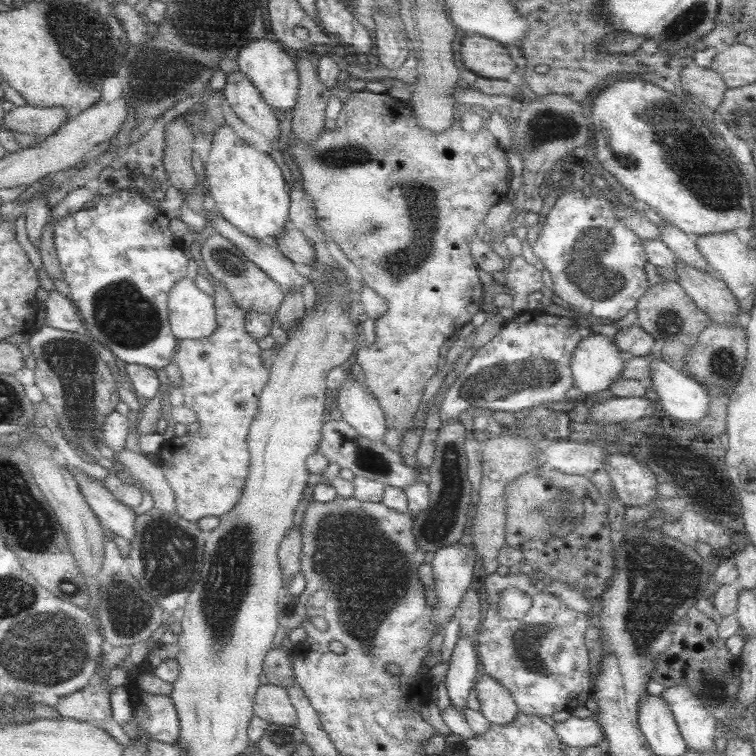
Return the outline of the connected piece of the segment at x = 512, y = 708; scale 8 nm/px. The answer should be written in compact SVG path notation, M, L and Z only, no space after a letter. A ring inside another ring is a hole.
M481 672L475 688L479 690L481 700L481 712L497 726L513 724L517 716L521 714L521 708L517 706L517 700L513 698L513 692L505 688L505 684L499 684L493 680L493 676L485 676Z

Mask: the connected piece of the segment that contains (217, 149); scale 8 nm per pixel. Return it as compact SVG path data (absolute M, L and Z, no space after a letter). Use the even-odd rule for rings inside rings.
M223 126L211 138L211 152L205 164L207 198L211 206L239 230L251 238L259 238L277 246L295 264L313 266L319 254L317 246L305 236L303 230L285 228L291 212L291 190L279 162L265 152L249 146L231 126Z

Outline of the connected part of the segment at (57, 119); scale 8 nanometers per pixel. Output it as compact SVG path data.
M13 106L11 112L5 112L3 126L5 130L33 136L53 136L69 122L65 108L35 108L35 106Z

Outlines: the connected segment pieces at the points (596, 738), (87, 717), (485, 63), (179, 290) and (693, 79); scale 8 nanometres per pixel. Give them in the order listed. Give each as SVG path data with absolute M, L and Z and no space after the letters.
M569 716L567 720L555 724L557 738L571 748L587 748L587 746L597 746L603 740L603 732L599 724L591 718L573 718Z
M93 678L93 682L85 686L85 690L59 698L55 708L63 718L101 726L113 718L111 698L111 688L103 684L99 678Z
M471 36L461 44L461 60L479 78L493 80L513 80L515 62L509 56L505 44L495 42L491 38Z
M185 278L173 286L169 314L173 334L181 342L209 338L221 326L217 320L217 300L197 288L195 278Z
M691 62L681 70L681 84L685 96L691 102L705 104L711 110L715 110L721 104L723 94L727 90L723 78L717 72L709 68L699 68L695 62Z

